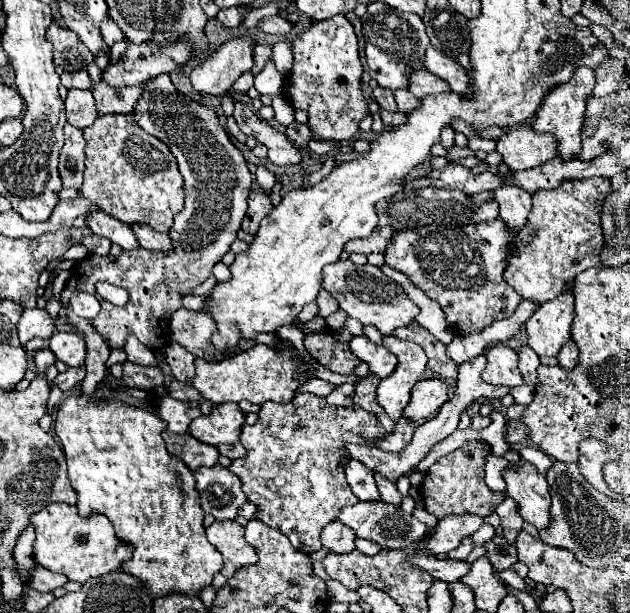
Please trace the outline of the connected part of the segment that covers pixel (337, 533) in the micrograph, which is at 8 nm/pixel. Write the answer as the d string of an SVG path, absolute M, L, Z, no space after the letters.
M340 520L330 522L322 530L322 544L324 544L324 548L328 548L332 552L338 552L338 554L352 552L356 548L354 540L356 540L356 536L354 536L352 528L346 528L346 524L342 524Z

